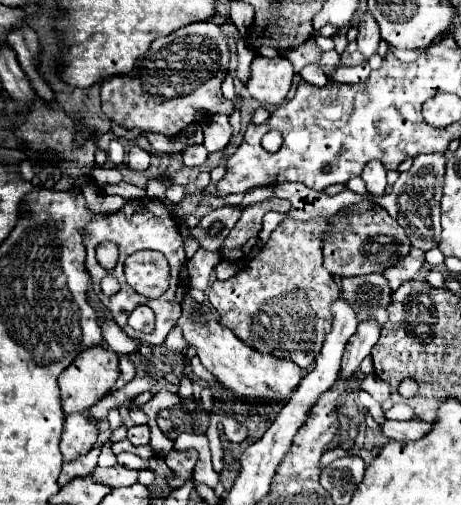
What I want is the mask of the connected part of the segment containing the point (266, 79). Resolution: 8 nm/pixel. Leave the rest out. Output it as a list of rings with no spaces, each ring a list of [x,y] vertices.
[[[255,56],[251,64],[251,80],[247,82],[249,94],[263,106],[273,108],[281,104],[293,82],[293,64],[285,58]]]

